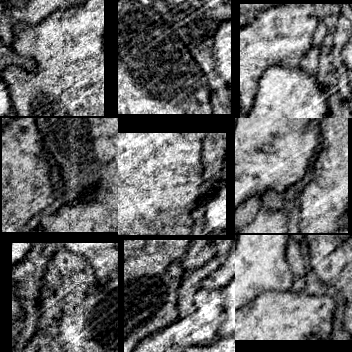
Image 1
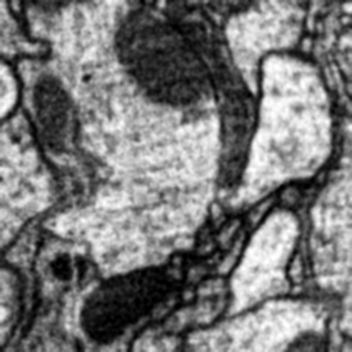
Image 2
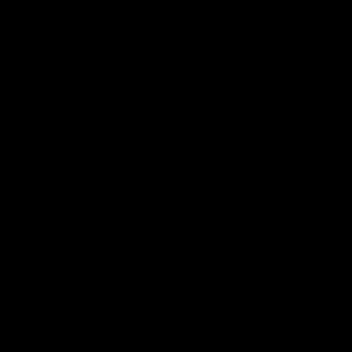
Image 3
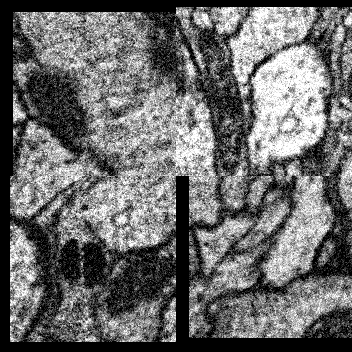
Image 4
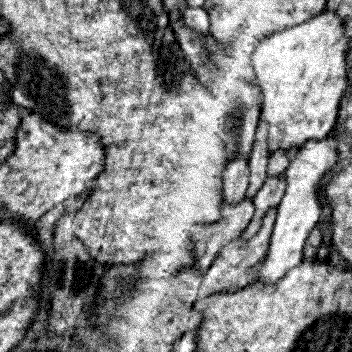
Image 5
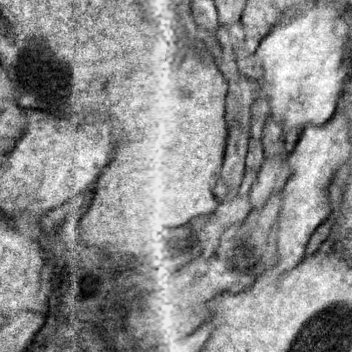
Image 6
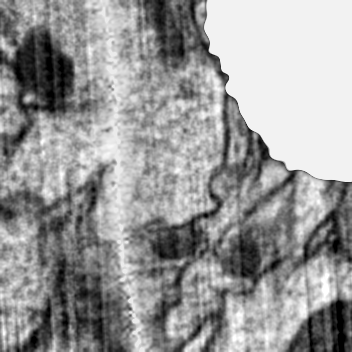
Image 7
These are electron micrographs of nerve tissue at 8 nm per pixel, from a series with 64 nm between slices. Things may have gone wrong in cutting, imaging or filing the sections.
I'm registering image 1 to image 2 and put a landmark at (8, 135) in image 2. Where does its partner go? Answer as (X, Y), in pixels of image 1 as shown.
(15, 126)

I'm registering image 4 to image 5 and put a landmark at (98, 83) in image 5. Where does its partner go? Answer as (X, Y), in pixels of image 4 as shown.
(118, 87)

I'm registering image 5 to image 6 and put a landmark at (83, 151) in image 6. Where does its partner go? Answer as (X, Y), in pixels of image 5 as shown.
(83, 150)

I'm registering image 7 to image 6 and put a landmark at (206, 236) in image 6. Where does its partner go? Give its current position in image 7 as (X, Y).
(207, 237)

